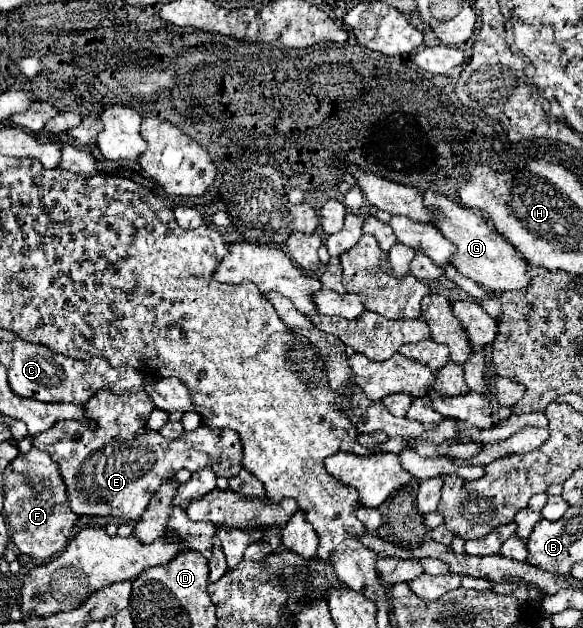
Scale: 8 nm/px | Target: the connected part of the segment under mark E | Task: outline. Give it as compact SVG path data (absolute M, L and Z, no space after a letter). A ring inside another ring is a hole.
M101 389L83 405L83 411L89 421L95 423L93 429L85 421L59 421L53 429L33 437L33 447L47 451L59 465L67 487L69 507L77 515L137 521L153 493L181 469L195 473L201 467L211 465L217 477L227 479L241 471L243 451L235 431L211 431L201 425L197 431L183 433L179 439L169 441L147 427L153 403L147 399L145 391L125 391L115 395L109 389ZM101 423L105 429L101 429Z

